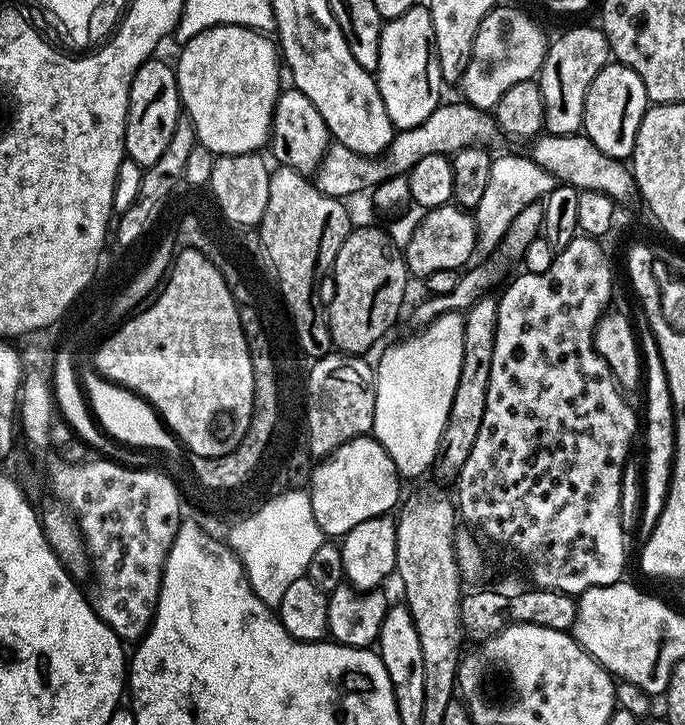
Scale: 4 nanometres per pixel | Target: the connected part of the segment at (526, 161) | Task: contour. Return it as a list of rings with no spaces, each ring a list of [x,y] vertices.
[[[504,154],[493,157],[485,193],[482,194],[481,201],[473,211],[477,251],[481,255],[484,253],[484,256],[495,253],[515,215],[522,210],[522,207],[545,197],[555,182],[553,176],[548,171],[542,170],[529,155]]]

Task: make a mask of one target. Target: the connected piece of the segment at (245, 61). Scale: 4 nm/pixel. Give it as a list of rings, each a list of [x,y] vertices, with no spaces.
[[[216,24],[213,28],[202,30],[198,34],[194,34],[194,38],[183,41],[180,49],[180,56],[174,65],[176,69],[176,81],[178,82],[178,94],[183,111],[186,118],[194,126],[198,143],[206,146],[206,150],[210,150],[216,156],[237,156],[238,154],[253,154],[261,151],[260,147],[267,145],[270,140],[272,130],[272,108],[276,104],[276,97],[282,91],[282,83],[280,84],[280,72],[282,76],[282,60],[278,55],[278,48],[275,43],[268,41],[269,37],[263,32],[257,32],[255,28],[247,28],[241,24]]]

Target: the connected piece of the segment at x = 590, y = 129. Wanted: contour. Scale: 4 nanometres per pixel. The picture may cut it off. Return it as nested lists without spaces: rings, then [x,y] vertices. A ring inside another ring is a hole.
[[[609,62],[588,87],[583,135],[588,136],[590,142],[594,142],[598,150],[602,150],[602,154],[615,160],[627,161],[634,150],[638,126],[648,113],[649,107],[650,101],[646,86],[642,86],[642,78],[638,78],[638,74],[634,74],[634,70],[624,64]]]

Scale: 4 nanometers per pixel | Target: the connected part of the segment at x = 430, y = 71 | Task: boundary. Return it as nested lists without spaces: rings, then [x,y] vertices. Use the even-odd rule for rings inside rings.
[[[427,7],[406,10],[406,14],[398,14],[398,18],[387,21],[381,27],[378,66],[374,75],[393,129],[418,126],[418,122],[426,122],[426,118],[440,107],[442,81],[436,57],[434,22]]]

